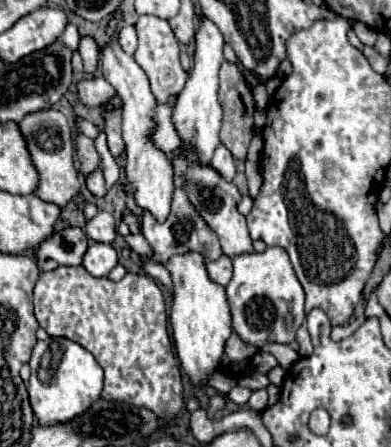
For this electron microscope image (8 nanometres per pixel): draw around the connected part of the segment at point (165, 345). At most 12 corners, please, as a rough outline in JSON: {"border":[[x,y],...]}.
{"border":[[42,272],[34,314],[104,370],[102,398],[182,408],[164,294],[146,274]]}

